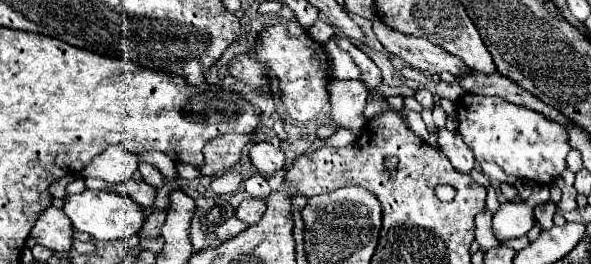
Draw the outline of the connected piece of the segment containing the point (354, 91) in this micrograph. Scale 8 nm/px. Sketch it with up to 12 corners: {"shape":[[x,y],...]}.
{"shape":[[331,81],[331,121],[317,129],[329,139],[339,127],[361,133],[367,87]]}

